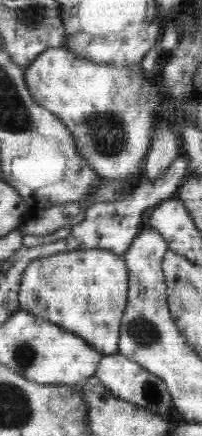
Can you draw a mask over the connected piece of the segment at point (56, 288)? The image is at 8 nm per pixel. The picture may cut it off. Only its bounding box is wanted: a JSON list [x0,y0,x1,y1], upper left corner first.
[20,249,129,355]

